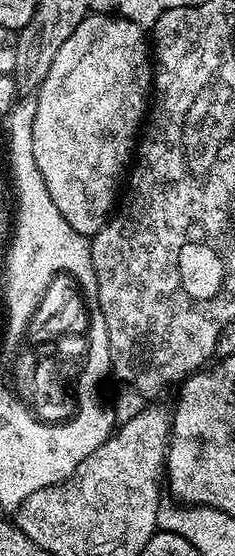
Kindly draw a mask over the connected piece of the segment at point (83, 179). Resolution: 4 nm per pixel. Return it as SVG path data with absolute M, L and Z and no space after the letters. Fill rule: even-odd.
M86 16L84 22L72 30L68 42L60 46L52 70L48 70L44 82L37 85L36 92L36 122L32 122L32 154L36 154L36 166L40 166L40 174L44 174L56 210L64 214L64 222L80 235L92 238L112 215L119 195L118 179L121 176L123 179L131 163L136 137L148 112L148 97L152 92L152 56L148 51L147 33L136 22L123 16Z

